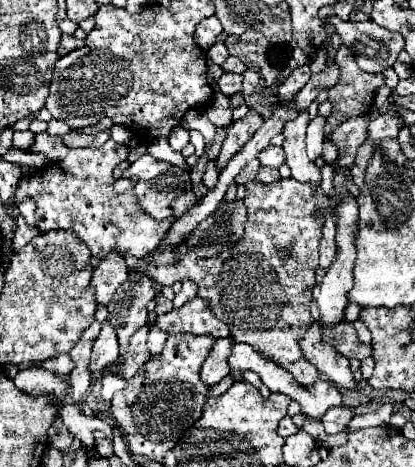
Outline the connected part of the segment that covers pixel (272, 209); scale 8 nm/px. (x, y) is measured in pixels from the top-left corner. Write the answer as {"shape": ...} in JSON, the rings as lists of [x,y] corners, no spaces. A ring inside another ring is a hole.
{"shape":[[[281,178],[273,184],[261,184],[257,180],[245,184],[245,210],[247,210],[247,220],[245,220],[245,232],[239,242],[229,246],[227,250],[211,256],[211,258],[199,258],[195,252],[187,252],[185,256],[175,256],[175,248],[179,244],[171,244],[165,248],[159,247],[153,250],[139,261],[135,271],[147,271],[161,284],[161,286],[173,286],[175,282],[183,280],[193,280],[199,286],[199,296],[203,296],[215,316],[225,322],[231,330],[231,338],[235,342],[245,342],[251,344],[261,356],[273,360],[281,368],[293,374],[293,378],[309,388],[313,382],[319,378],[319,372],[313,364],[309,364],[299,348],[299,338],[303,338],[303,332],[309,330],[311,324],[311,312],[309,312],[309,302],[311,302],[311,290],[315,286],[315,270],[319,268],[319,240],[321,240],[321,226],[325,212],[329,208],[329,196],[321,194],[321,188],[311,190],[309,184],[297,182],[293,178]],[[315,208],[321,210],[321,214],[315,218],[313,212]],[[279,250],[287,250],[289,258],[279,260]]]}

